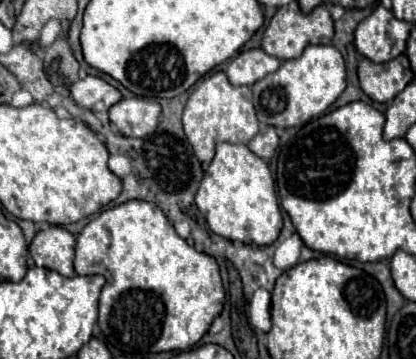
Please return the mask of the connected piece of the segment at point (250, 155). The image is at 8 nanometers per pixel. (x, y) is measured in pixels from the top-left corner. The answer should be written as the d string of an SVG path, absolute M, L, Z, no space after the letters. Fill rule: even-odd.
M218 144L216 156L196 192L196 206L206 216L210 230L228 240L266 246L282 230L282 214L270 168L246 144Z

